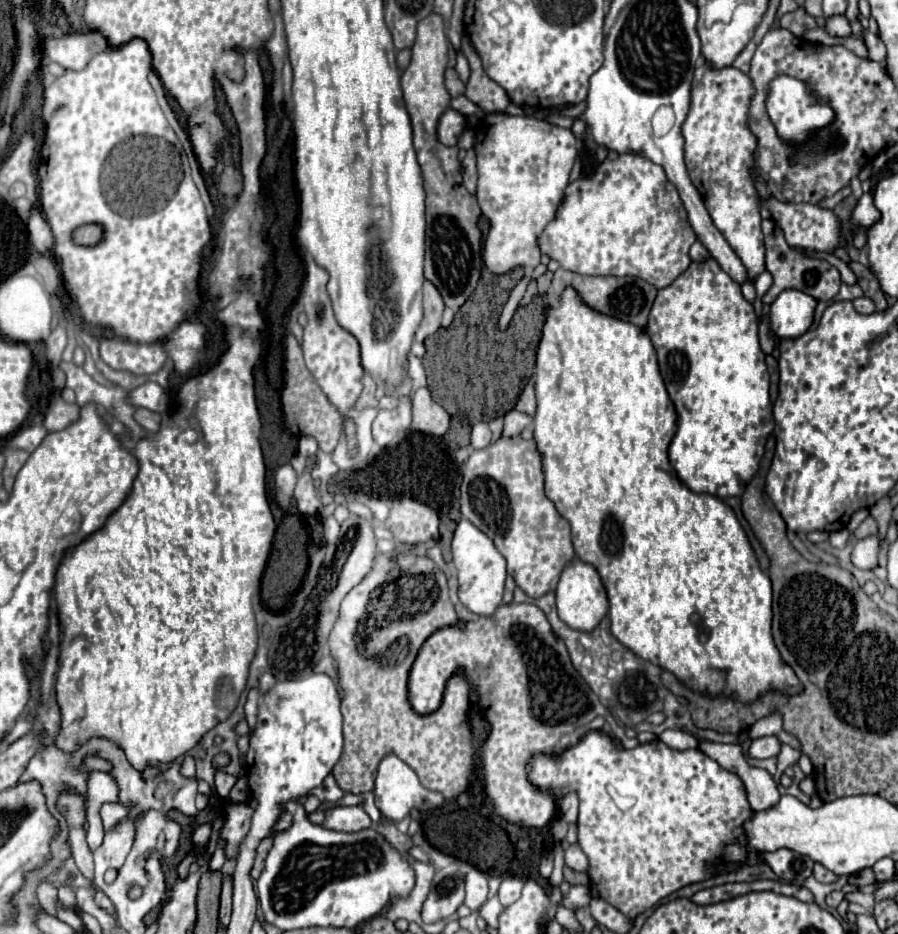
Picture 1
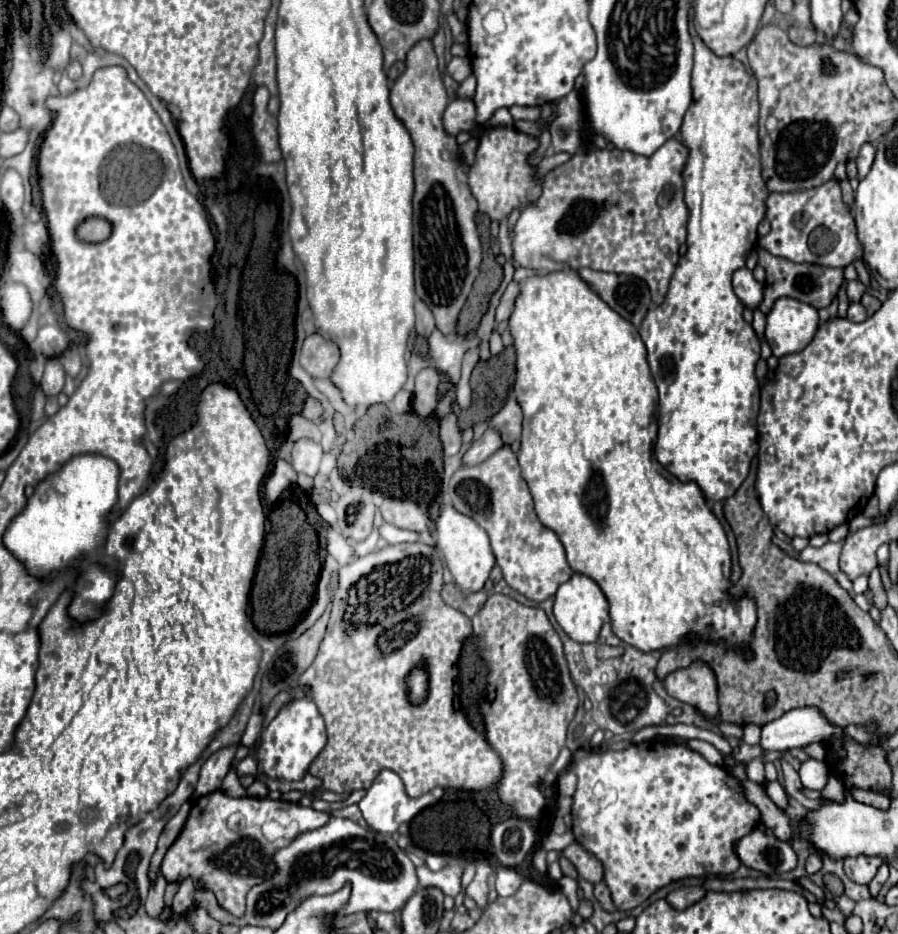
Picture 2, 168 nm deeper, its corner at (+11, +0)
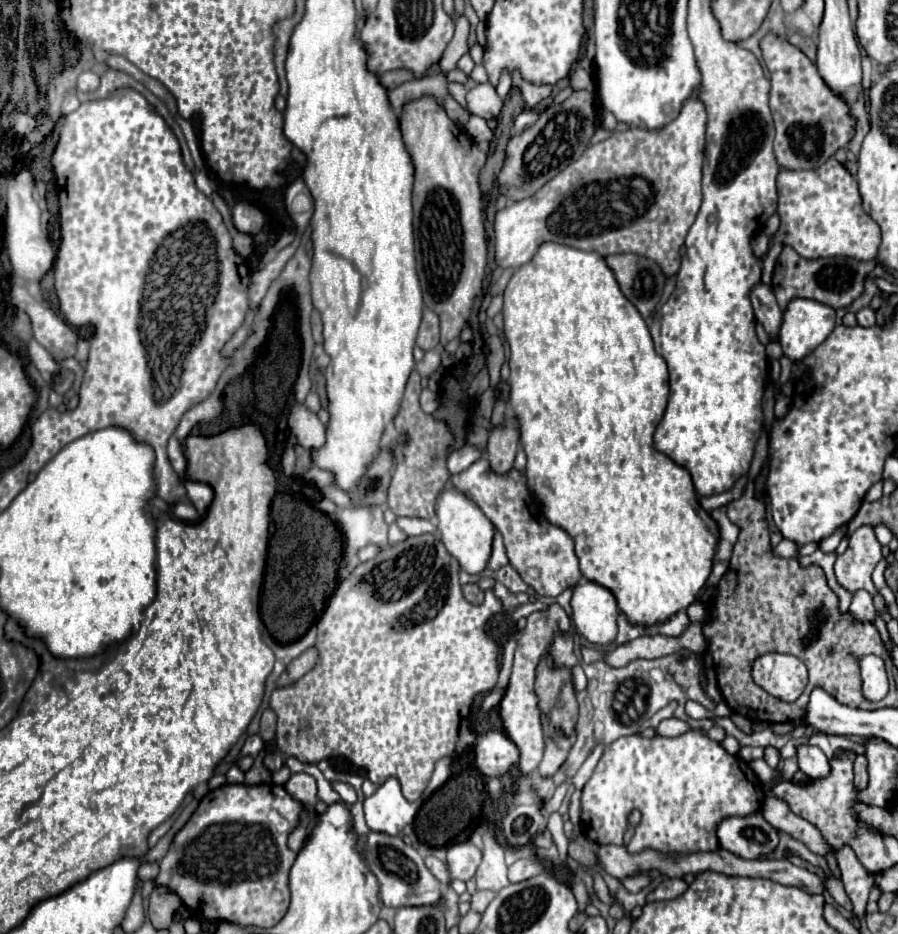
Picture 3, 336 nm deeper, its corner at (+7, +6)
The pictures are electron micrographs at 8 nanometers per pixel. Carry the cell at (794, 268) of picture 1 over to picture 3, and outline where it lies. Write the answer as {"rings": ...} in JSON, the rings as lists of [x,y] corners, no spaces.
{"rings":[[[784,246],[780,252],[780,258],[776,262],[776,268],[774,268],[772,290],[774,290],[778,306],[782,310],[786,308],[786,304],[792,298],[812,298],[812,300],[818,300],[818,302],[832,306],[832,308],[844,308],[854,298],[858,298],[862,294],[864,280],[872,272],[874,264],[876,264],[874,260],[860,262],[854,258],[840,258],[840,256],[838,258],[808,260],[808,258],[802,258],[800,254],[796,254],[790,246]]]}

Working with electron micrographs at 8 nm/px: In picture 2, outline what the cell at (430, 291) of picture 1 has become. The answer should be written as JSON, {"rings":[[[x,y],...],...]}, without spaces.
{"rings":[[[416,300],[416,332],[428,338],[434,330],[434,316],[422,300]]]}

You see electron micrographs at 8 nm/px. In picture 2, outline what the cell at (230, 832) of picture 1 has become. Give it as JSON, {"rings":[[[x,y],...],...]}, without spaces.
{"rings":[[[216,790],[192,804],[182,832],[162,860],[162,876],[166,878],[166,882],[184,882],[190,876],[198,886],[214,892],[218,904],[224,910],[242,918],[246,908],[246,894],[252,886],[262,884],[264,880],[270,880],[274,876],[276,864],[272,862],[272,856],[280,848],[288,846],[288,840],[268,842],[264,838],[262,824],[268,820],[296,820],[302,832],[310,832],[324,826],[328,822],[328,814],[300,806],[296,802],[252,796],[232,798],[222,790]]]}

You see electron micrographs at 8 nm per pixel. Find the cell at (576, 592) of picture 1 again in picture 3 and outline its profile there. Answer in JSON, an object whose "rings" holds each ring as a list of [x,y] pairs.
{"rings":[[[582,578],[572,590],[570,606],[574,626],[588,642],[598,646],[610,646],[614,642],[618,606],[608,588]]]}

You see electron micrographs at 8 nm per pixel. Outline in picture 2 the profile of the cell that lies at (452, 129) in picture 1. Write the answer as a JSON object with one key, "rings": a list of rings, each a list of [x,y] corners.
{"rings":[[[456,98],[444,112],[444,128],[452,136],[476,128],[476,104],[472,98]]]}

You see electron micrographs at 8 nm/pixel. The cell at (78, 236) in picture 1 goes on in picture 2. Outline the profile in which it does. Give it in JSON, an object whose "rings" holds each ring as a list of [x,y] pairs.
{"rings":[[[88,218],[78,226],[78,238],[84,242],[102,242],[110,236],[110,224],[104,218]]]}

